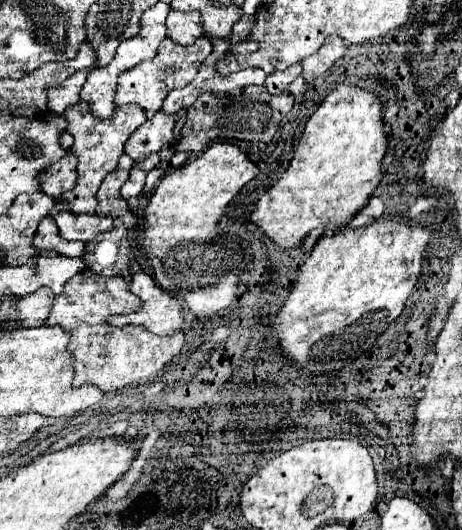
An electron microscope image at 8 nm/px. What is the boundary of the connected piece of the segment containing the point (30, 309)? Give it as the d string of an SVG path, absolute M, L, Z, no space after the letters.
M42 287L34 293L28 293L16 301L16 315L12 317L12 329L34 329L46 325L50 307L54 303L54 293L48 287Z

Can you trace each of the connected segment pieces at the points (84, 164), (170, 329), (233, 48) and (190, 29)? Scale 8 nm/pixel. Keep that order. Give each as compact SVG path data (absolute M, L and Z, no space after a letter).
M78 101L70 105L64 111L64 117L68 119L68 133L74 137L72 151L78 155L78 181L76 187L62 195L62 199L68 201L72 211L80 213L94 213L96 209L96 191L100 189L104 177L116 169L120 155L124 153L124 143L128 137L146 121L146 115L142 107L136 105L122 105L114 109L114 115L110 119L96 119L92 115L88 101Z
M132 269L130 291L142 301L140 309L130 313L110 315L108 317L110 325L114 327L140 325L154 335L174 335L184 329L184 315L180 301L176 301L176 297L160 289L146 271Z
M240 41L240 43L232 43L230 45L230 55L250 55L250 53L254 53L256 51L256 43L252 43L252 41Z
M170 11L166 19L168 37L178 45L192 45L198 37L202 37L202 19L198 13L182 13Z

